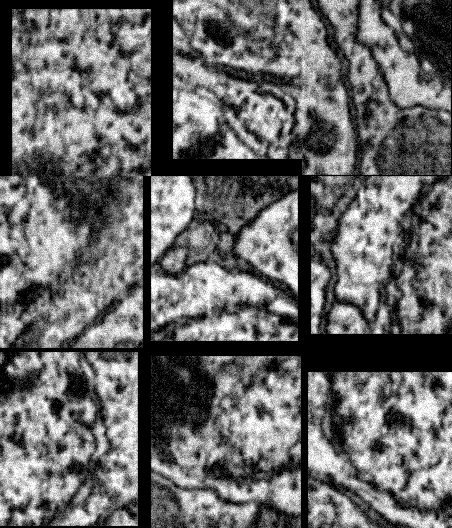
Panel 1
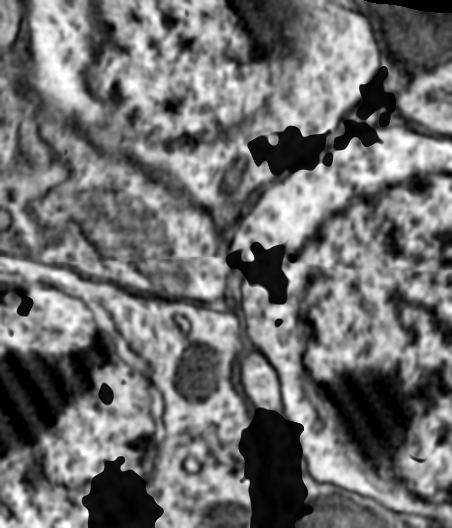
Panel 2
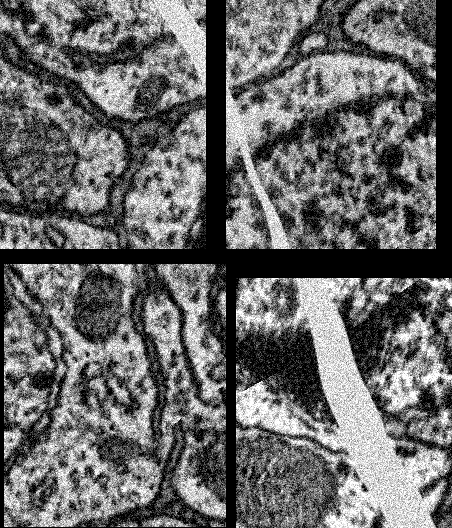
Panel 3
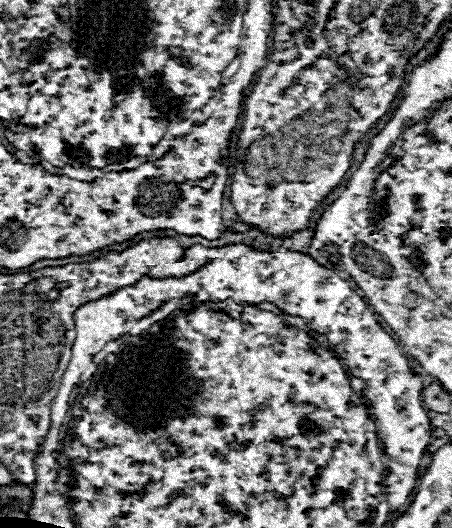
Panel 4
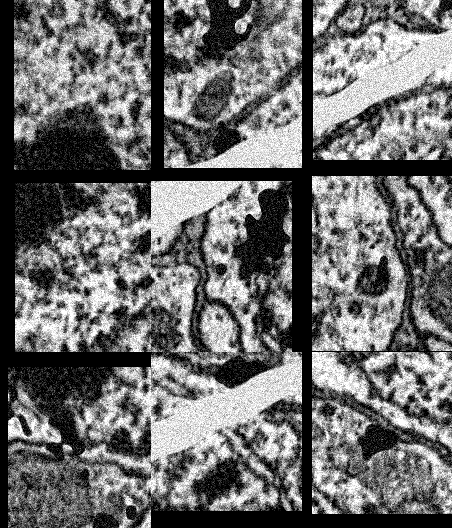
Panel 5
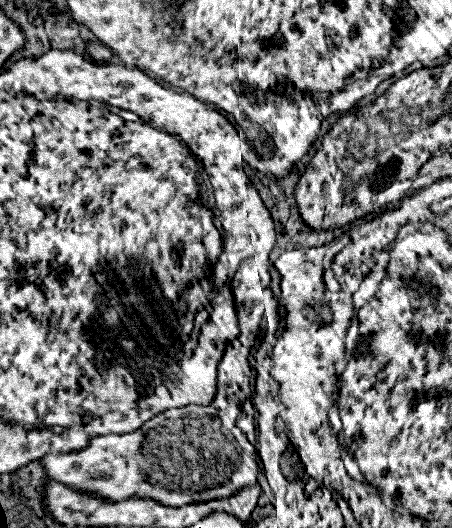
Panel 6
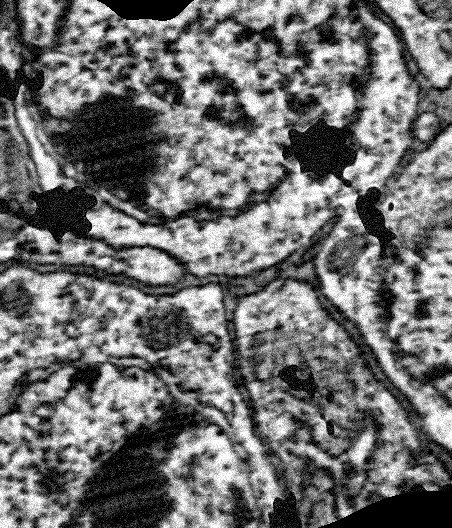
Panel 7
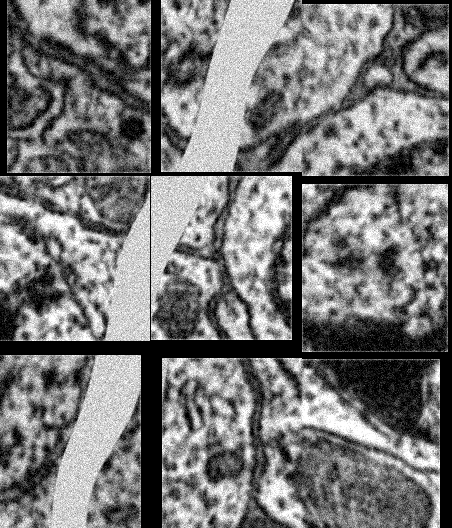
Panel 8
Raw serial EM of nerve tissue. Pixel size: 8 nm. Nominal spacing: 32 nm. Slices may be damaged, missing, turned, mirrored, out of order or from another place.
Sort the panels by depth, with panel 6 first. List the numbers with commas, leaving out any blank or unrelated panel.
6, 1, 5, 4, 7, 2, 3, 8

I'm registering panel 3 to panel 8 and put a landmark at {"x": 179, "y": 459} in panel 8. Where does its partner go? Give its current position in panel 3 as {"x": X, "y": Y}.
{"x": 68, "y": 432}

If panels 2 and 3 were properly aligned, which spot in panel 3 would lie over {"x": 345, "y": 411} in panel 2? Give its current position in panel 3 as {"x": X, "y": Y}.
{"x": 257, "y": 374}

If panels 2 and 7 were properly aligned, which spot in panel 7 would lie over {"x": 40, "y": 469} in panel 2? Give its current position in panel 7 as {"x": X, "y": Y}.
{"x": 59, "y": 477}

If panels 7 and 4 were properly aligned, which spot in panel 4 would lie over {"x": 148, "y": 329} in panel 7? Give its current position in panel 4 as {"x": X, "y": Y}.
{"x": 144, "y": 196}

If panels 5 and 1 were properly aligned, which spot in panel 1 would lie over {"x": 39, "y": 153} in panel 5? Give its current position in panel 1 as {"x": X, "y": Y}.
{"x": 437, "y": 13}

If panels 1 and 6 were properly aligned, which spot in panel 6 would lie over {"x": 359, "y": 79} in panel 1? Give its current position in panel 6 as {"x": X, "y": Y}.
{"x": 240, "y": 373}

